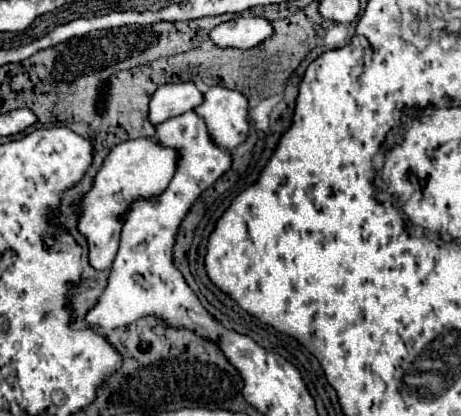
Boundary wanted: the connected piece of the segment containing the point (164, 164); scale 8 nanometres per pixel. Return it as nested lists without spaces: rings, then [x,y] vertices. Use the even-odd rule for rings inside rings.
[[[154,138],[126,140],[116,144],[108,152],[92,182],[92,188],[84,194],[78,210],[78,232],[84,234],[84,238],[88,240],[88,260],[94,270],[110,268],[118,250],[122,214],[128,210],[132,200],[152,198],[164,192],[170,178],[174,176],[176,160],[178,154],[170,148],[162,148]]]

